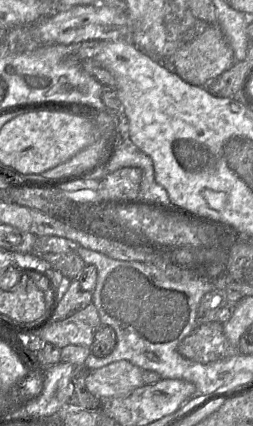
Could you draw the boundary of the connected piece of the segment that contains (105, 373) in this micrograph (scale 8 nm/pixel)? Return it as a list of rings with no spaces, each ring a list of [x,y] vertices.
[[[126,360],[93,370],[86,378],[86,388],[99,399],[128,396],[143,386],[143,370]]]

